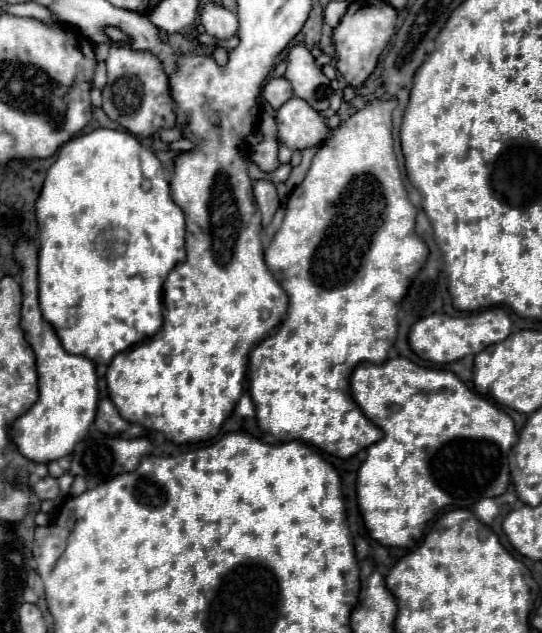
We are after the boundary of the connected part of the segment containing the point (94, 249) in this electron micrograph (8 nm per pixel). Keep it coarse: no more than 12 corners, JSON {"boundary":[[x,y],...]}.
{"boundary":[[126,130],[36,200],[42,318],[108,364],[162,328],[184,214]]}

